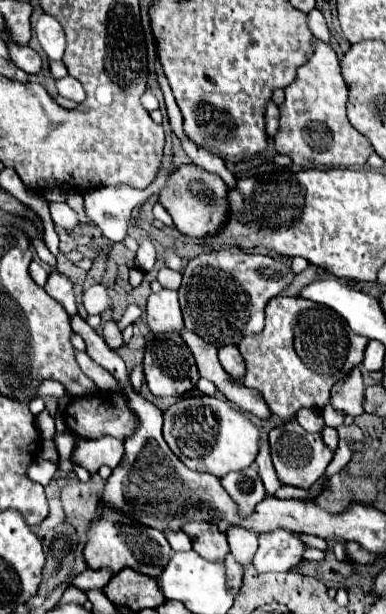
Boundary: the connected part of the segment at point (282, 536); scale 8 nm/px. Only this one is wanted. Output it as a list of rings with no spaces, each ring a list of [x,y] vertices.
[[[274,530],[272,534],[260,534],[258,540],[260,540],[260,546],[252,560],[252,564],[256,566],[258,572],[288,572],[302,560],[304,542],[294,538],[294,534],[290,530]]]

